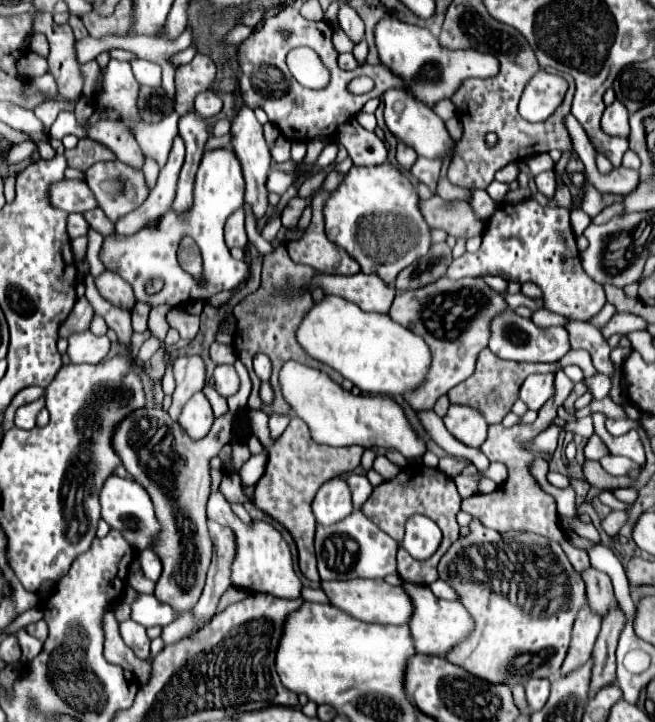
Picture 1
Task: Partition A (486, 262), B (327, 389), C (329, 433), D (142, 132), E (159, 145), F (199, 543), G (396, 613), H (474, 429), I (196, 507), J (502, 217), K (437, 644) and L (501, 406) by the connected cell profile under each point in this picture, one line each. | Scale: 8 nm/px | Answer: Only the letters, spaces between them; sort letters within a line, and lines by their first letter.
A J
B C
D E
F I
G
H
K
L

